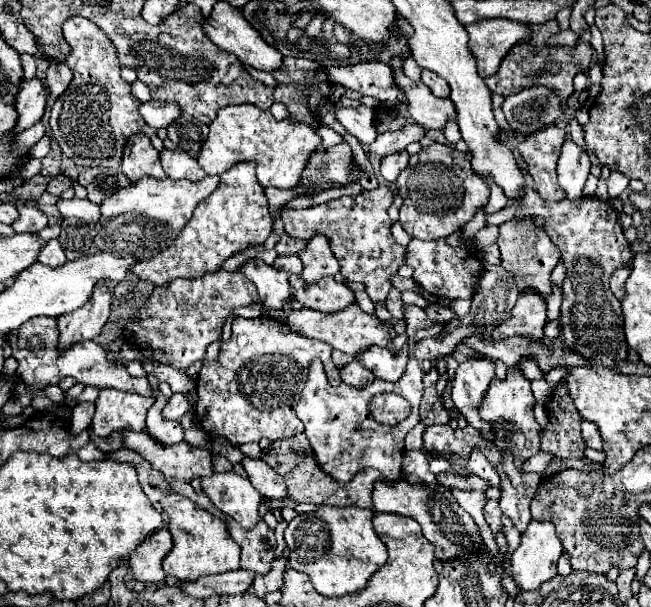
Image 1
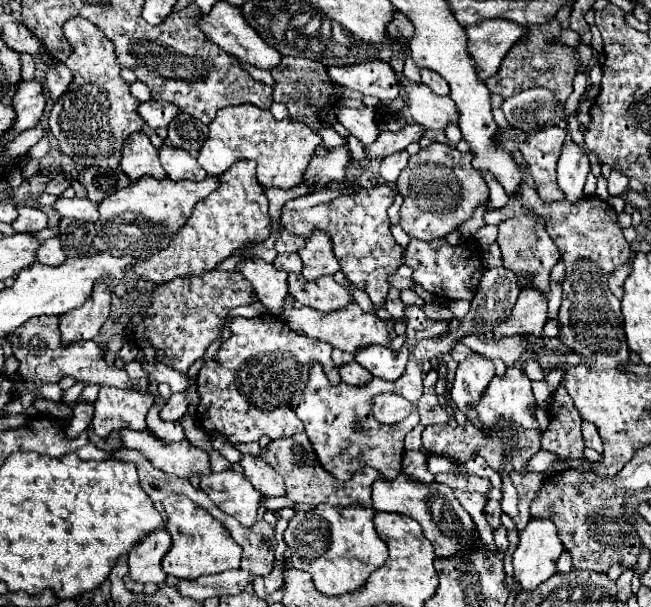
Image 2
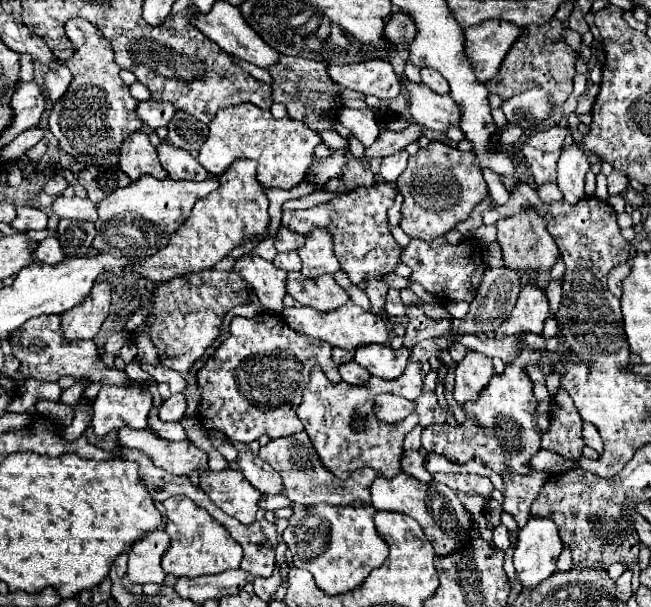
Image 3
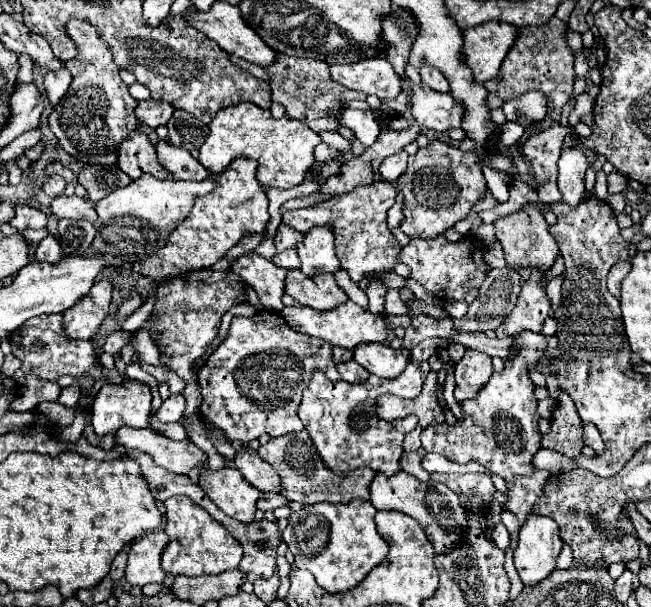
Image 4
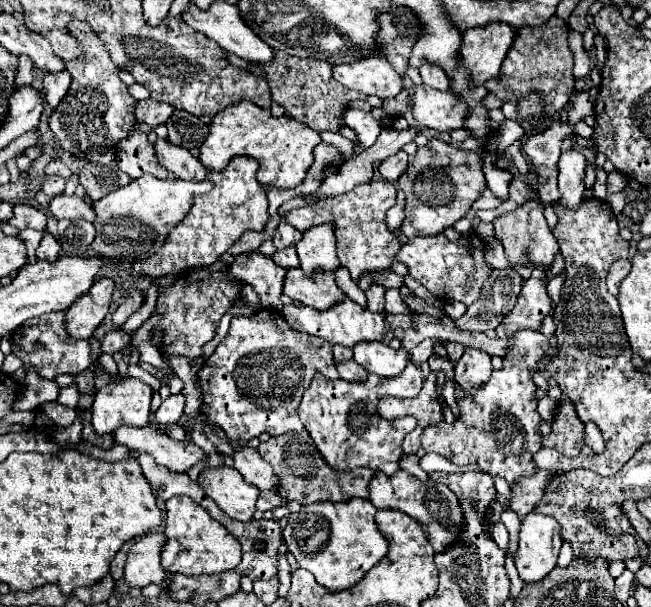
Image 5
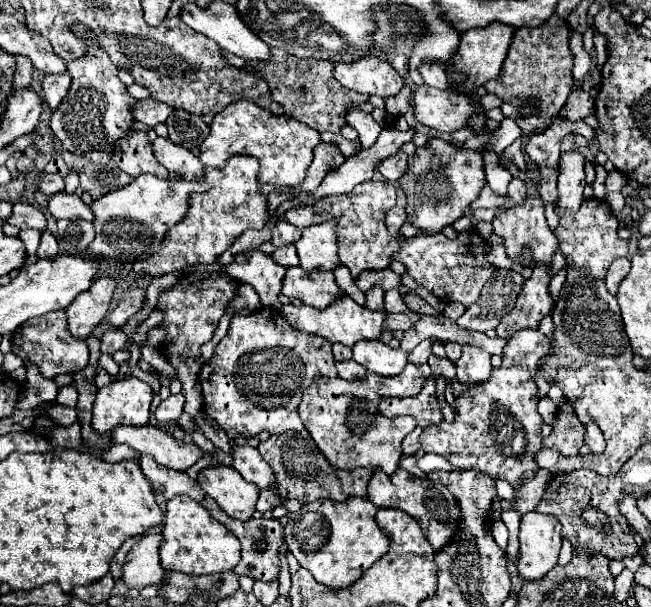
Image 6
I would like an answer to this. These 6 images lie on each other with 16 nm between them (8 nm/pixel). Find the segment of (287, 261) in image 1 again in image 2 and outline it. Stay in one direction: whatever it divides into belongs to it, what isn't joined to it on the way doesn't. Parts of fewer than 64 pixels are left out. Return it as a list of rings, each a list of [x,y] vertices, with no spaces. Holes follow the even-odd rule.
[[[292,254],[292,256],[276,256],[274,266],[278,270],[286,270],[286,272],[296,272],[296,274],[302,272],[302,260],[296,254]]]

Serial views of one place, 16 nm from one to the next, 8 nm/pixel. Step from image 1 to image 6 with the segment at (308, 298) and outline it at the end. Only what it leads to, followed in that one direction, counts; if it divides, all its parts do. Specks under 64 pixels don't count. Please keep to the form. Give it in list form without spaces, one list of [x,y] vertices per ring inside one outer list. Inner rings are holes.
[[[300,266],[288,268],[282,294],[314,308],[328,308],[334,300],[344,298],[332,272],[312,272],[312,276],[308,276]]]

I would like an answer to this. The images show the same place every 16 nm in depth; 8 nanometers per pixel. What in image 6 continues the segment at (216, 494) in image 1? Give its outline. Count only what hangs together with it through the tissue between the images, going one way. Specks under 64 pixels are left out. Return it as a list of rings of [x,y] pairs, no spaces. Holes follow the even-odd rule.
[[[224,464],[218,468],[208,466],[198,474],[198,484],[228,516],[242,522],[252,518],[260,490],[248,484],[234,468]]]

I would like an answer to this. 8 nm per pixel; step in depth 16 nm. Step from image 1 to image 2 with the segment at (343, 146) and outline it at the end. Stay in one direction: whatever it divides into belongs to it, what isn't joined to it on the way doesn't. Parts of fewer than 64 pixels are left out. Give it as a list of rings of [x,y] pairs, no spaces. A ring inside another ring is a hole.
[[[348,144],[344,146],[336,146],[336,148],[330,148],[326,156],[320,156],[314,154],[308,168],[304,170],[304,176],[302,176],[302,184],[306,184],[308,188],[312,190],[324,190],[328,184],[332,182],[342,182],[346,180],[346,168],[350,164],[350,148]]]

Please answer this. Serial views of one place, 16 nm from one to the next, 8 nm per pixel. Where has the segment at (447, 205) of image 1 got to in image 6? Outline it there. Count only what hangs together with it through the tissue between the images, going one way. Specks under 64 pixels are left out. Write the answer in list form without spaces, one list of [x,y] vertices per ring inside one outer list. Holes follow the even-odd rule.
[[[430,138],[424,148],[418,148],[410,158],[408,172],[398,180],[406,194],[406,222],[400,232],[408,238],[422,234],[438,234],[466,214],[470,204],[484,188],[484,160],[480,152],[462,150],[440,138]]]

